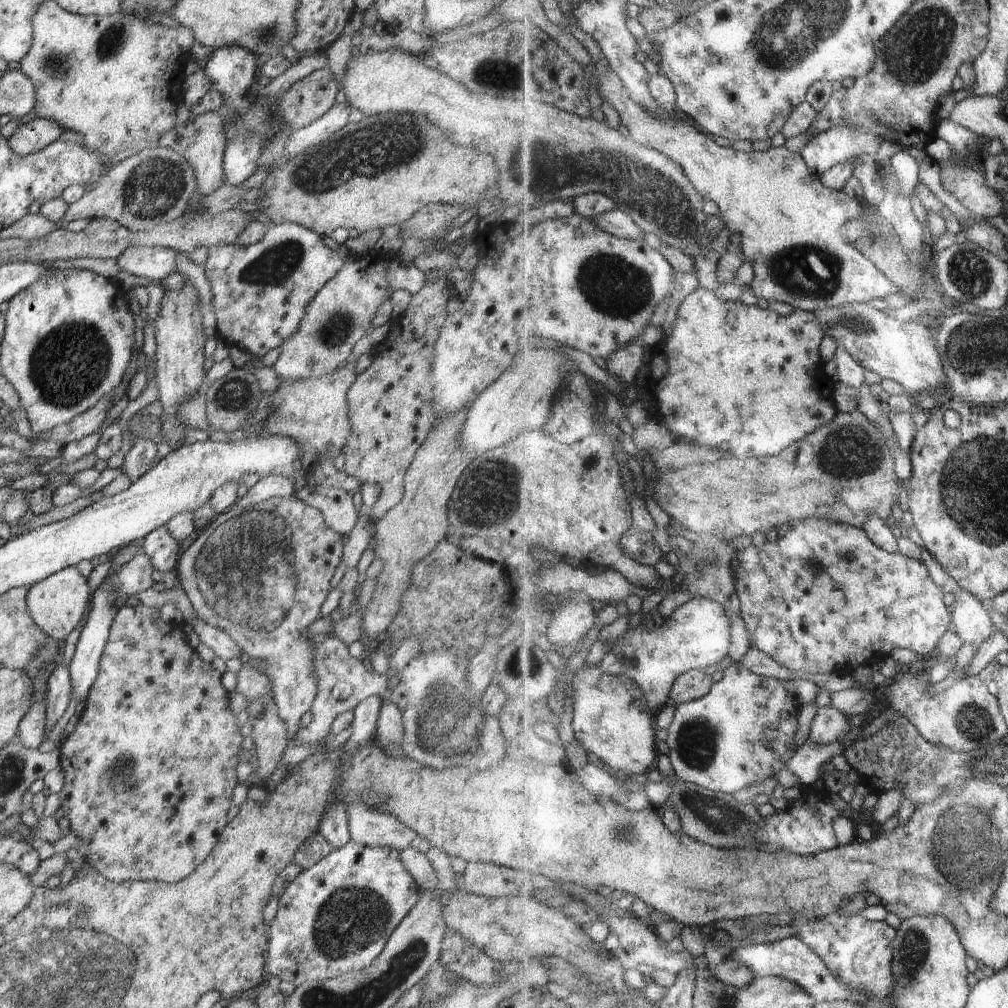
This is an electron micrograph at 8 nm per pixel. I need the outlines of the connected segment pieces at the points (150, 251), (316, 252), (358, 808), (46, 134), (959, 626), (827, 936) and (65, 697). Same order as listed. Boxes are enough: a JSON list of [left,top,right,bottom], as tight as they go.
[[117,245,178,284],[203,222,345,359],[346,801,417,852],[7,118,64,157],[952,589,995,651],[793,911,898,1000],[43,664,71,739]]

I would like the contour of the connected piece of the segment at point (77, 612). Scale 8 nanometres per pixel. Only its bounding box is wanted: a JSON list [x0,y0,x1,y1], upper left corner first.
[26,565,90,641]

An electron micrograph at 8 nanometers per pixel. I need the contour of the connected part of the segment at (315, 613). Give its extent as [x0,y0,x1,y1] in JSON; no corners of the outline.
[174,495,343,738]

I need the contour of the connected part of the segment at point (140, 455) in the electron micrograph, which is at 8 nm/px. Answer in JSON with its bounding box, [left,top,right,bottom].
[121,439,157,482]

